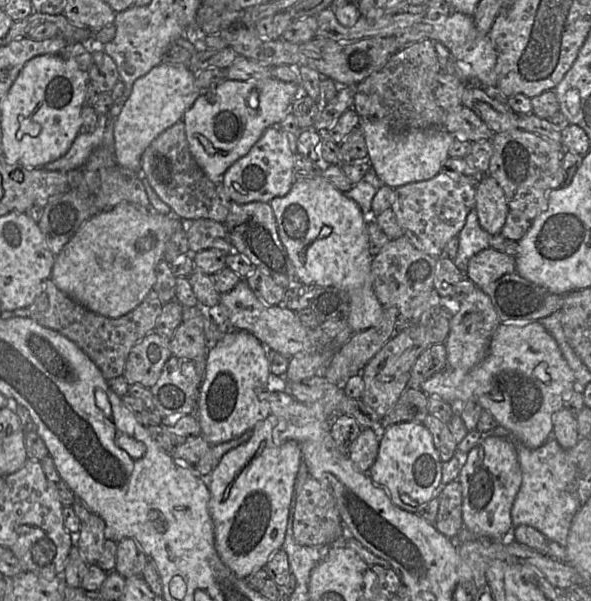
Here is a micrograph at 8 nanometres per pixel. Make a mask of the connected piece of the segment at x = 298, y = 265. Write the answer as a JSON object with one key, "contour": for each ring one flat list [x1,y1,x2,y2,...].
{"contour":[[321,176,306,180,296,180,288,194,272,199,273,209,280,240,296,270,300,282,318,287,334,286,345,290,350,298,350,311,347,316,347,327,340,332,333,342,320,351,313,353,297,353,289,359,285,378,290,382,301,382,318,375,321,368,327,368,335,352,343,346,353,334,377,325,384,312,378,300,372,282,371,264,373,256,369,251,367,224,359,205,345,196,332,183]]}

